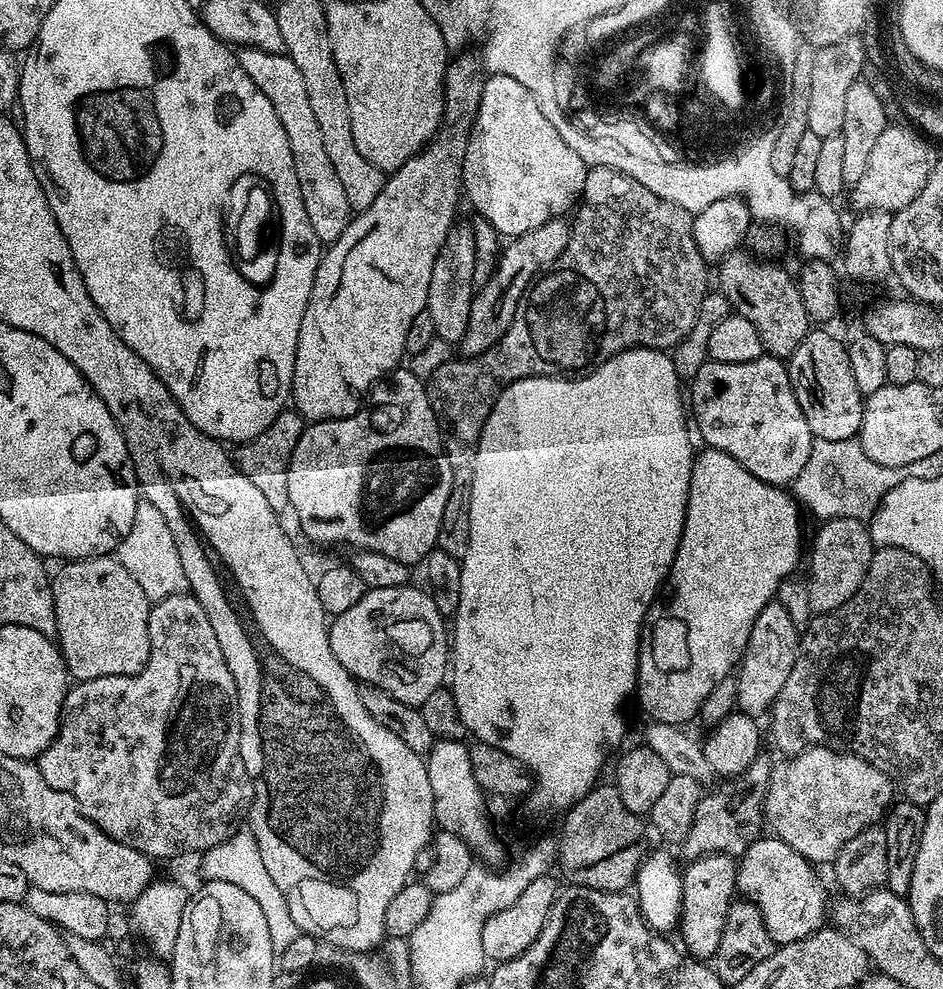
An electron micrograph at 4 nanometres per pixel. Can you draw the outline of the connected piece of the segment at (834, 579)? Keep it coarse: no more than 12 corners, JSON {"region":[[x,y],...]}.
{"region":[[825,519],[806,581],[813,613],[845,604],[874,551],[863,520]]}

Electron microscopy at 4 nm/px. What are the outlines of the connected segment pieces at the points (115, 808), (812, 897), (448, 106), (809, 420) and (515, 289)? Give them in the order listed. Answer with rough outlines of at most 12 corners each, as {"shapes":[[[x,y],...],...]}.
{"shapes":[[[202,602],[150,610],[137,676],[73,683],[38,758],[160,862],[254,795]],[[771,834],[739,857],[739,895],[778,946],[825,927],[824,884]],[[481,57],[443,127],[327,245],[298,334],[305,421],[395,372],[458,218]],[[810,330],[786,363],[818,439],[859,437],[845,341]],[[557,218],[503,245],[475,289],[461,357],[490,350],[566,248]]]}

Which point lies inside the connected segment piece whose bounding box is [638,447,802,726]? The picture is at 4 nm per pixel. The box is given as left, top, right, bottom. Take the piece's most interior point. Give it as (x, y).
(741, 538)

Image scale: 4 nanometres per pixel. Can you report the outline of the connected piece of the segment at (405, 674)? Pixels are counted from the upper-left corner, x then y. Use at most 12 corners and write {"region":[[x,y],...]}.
{"region":[[369,588],[328,626],[361,685],[419,706],[450,672],[433,597]]}

